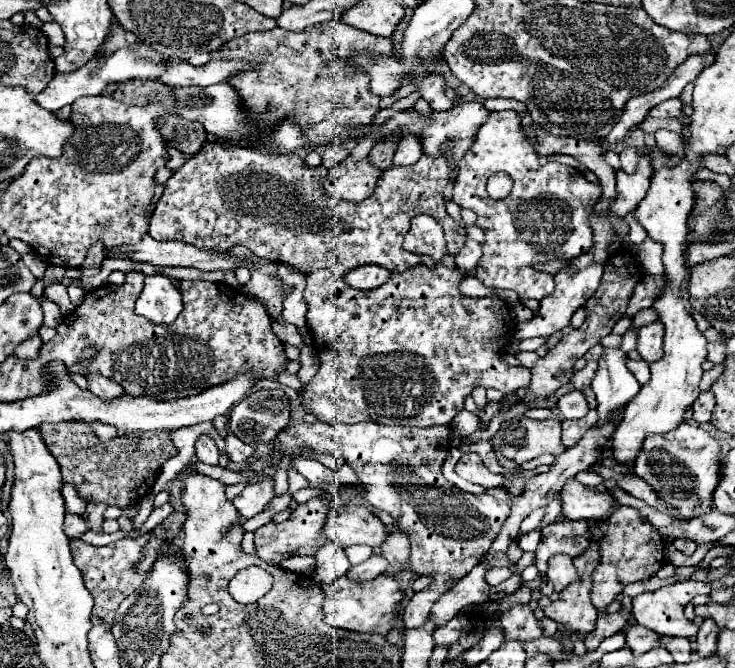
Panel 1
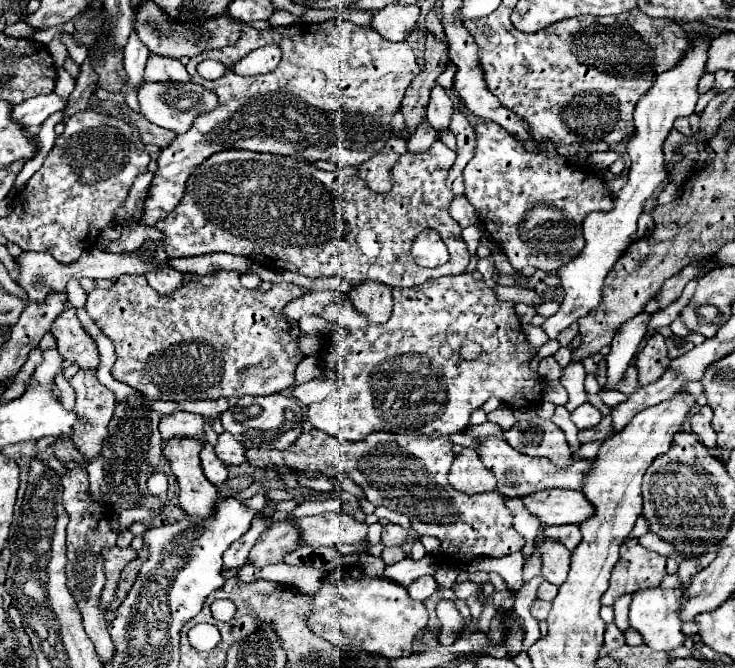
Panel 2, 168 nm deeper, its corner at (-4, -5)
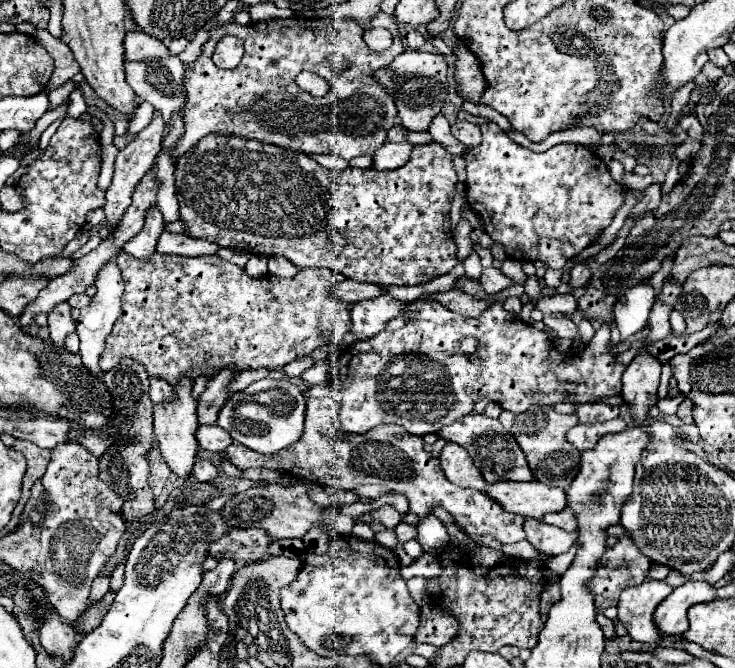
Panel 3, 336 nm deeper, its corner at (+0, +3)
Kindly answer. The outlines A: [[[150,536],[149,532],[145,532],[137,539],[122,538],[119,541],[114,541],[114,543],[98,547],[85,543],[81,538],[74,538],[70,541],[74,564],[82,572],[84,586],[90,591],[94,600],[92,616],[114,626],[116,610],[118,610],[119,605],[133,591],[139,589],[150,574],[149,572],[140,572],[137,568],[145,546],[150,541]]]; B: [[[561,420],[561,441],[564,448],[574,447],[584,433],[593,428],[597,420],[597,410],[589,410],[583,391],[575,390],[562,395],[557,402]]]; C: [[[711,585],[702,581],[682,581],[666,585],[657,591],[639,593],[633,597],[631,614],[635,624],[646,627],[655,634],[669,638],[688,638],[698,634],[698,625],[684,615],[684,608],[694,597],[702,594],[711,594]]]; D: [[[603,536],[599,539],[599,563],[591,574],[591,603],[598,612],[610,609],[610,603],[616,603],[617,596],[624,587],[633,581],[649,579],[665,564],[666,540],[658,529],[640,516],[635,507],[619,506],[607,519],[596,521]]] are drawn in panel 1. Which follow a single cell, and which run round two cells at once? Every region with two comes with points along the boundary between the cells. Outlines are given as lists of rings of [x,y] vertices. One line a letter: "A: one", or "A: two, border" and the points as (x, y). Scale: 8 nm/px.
A: one
B: two, border (588, 409), (581, 418), (562, 419)
C: one
D: one

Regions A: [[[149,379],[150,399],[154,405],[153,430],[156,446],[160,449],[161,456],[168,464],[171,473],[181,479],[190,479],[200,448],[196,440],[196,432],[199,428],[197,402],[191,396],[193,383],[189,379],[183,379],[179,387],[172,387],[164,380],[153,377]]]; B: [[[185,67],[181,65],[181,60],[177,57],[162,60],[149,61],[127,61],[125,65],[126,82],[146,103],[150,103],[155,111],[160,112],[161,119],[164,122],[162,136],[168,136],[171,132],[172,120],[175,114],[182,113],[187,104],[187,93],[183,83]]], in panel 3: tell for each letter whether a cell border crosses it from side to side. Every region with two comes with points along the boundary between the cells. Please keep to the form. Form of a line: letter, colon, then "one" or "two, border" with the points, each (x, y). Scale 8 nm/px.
A: two, border (174, 387), (173, 389), (177, 397), (174, 402), (165, 402), (154, 406)
B: one

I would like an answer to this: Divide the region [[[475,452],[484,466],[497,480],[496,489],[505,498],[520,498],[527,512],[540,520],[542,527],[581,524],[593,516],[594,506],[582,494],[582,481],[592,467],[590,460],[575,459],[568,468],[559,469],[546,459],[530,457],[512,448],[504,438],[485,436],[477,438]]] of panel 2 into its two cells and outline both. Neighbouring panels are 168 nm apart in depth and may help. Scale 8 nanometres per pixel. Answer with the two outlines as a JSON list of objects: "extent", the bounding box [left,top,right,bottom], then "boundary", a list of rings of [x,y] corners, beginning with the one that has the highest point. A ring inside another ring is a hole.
[{"extent":[475,436,592,499],"boundary":[[[485,436],[477,439],[478,446],[475,447],[475,452],[480,455],[486,469],[492,472],[496,478],[497,492],[500,492],[500,495],[505,496],[505,498],[521,499],[523,496],[553,488],[581,490],[582,481],[592,467],[590,460],[575,459],[568,468],[559,469],[546,458],[530,457],[516,451],[504,438]]]},{"extent":[522,488,594,527],"boundary":[[[553,488],[535,492],[535,494],[523,496],[522,503],[530,512],[531,516],[540,520],[542,527],[560,526],[568,524],[581,524],[593,516],[594,506],[585,498],[581,490],[558,489]]]}]

